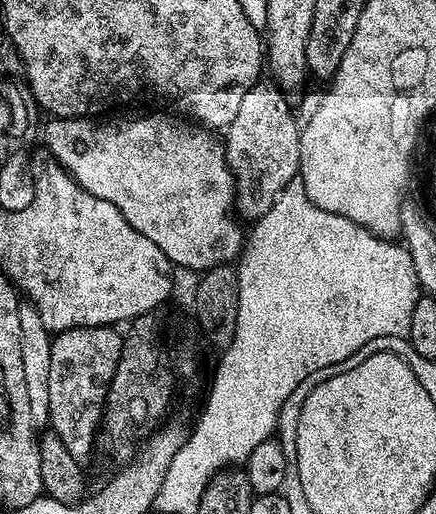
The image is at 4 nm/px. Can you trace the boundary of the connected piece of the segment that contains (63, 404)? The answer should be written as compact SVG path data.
M112 326L107 327L72 327L66 331L56 332L51 343L51 370L48 376L48 400L50 413L48 426L67 445L71 457L82 461L95 451L95 440L99 435L101 417L105 410L105 394L109 391L109 382L117 364L121 361L121 345L123 342L120 334L116 335Z

